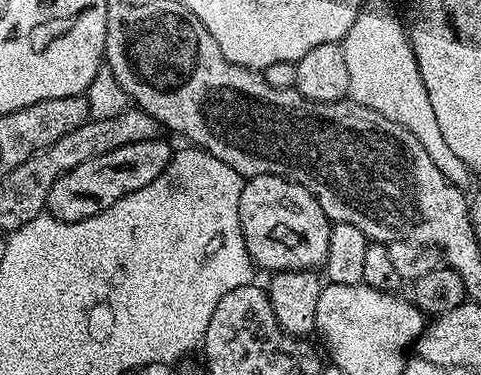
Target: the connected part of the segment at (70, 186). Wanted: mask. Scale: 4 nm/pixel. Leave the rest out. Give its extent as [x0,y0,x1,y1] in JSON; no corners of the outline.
[47,139,173,221]

